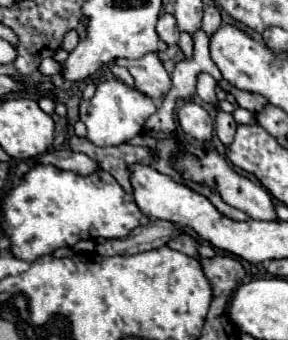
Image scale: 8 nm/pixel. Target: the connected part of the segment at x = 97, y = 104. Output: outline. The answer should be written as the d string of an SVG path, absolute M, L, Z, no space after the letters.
M110 79L96 85L90 101L80 101L80 121L88 129L88 139L98 147L120 145L144 131L144 121L156 111L156 103L136 89L128 89L122 81Z

